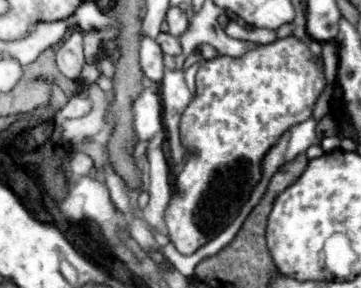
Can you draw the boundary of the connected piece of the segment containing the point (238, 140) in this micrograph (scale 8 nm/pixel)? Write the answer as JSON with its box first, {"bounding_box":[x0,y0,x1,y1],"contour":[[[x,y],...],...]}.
{"bounding_box":[166,35,326,255],"contour":[[[294,35],[276,39],[268,45],[258,45],[246,51],[242,57],[214,57],[204,61],[196,75],[196,97],[186,107],[180,123],[182,143],[186,149],[194,151],[192,155],[196,155],[196,159],[188,159],[184,169],[178,173],[178,193],[172,195],[166,209],[168,235],[178,253],[192,255],[238,215],[250,187],[254,187],[254,183],[260,179],[260,163],[266,151],[286,129],[312,117],[312,109],[324,89],[326,75],[322,57],[314,57],[308,45]]]}

